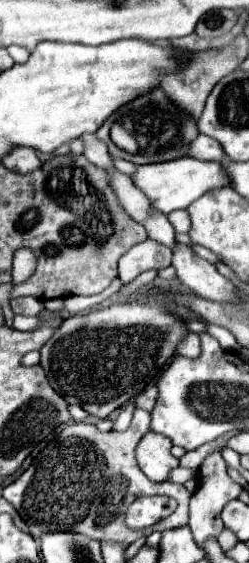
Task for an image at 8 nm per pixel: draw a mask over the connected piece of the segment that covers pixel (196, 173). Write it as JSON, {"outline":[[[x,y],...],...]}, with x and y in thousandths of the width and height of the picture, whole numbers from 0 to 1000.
{"outline":[[[735,279],[735,282],[703,282],[703,286],[671,286],[671,290],[558,293],[550,304],[526,311],[526,321],[606,357],[606,371],[639,375],[655,382],[679,382],[687,375],[711,375],[711,371],[751,371],[815,343],[920,329],[888,290],[799,286],[775,279]]]}

